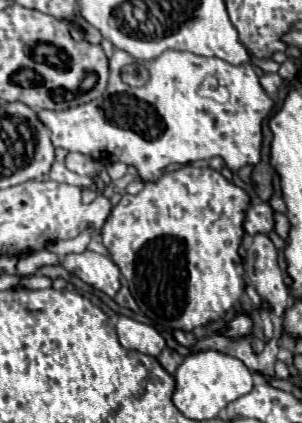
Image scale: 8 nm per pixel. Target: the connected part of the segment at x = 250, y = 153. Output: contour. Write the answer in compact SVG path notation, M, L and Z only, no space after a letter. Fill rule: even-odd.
M114 49L114 55L110 57L110 79L102 97L64 111L40 111L38 117L50 129L54 147L62 147L66 151L78 151L102 163L114 163L120 159L126 165L134 165L138 169L140 179L148 183L158 181L164 175L164 169L172 163L186 165L200 159L222 157L224 165L232 173L238 173L238 169L246 165L258 165L262 149L262 121L268 117L272 109L274 101L262 89L258 75L250 63L236 67L218 57L200 57L184 51L166 51L156 59L142 61L132 57L130 53L124 53L122 49ZM128 63L140 63L148 69L150 79L146 85L130 87L120 79L120 69ZM208 73L216 73L220 83L228 87L230 99L226 103L216 103L214 99L200 97L196 93L200 81Z

